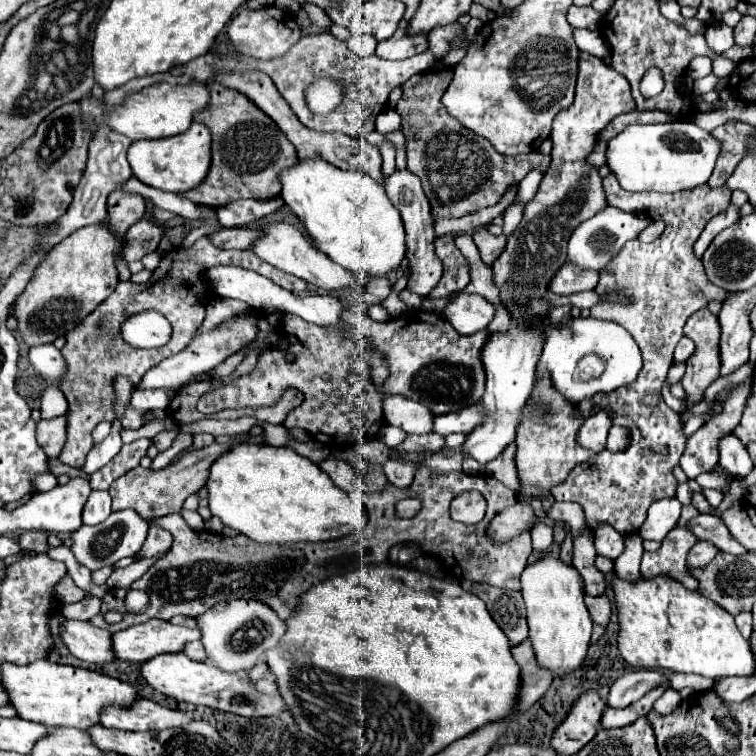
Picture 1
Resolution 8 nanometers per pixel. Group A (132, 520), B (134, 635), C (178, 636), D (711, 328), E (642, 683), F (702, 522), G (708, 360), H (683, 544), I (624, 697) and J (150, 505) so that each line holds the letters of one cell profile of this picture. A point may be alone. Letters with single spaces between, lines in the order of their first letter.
A
B C
D G
E I
F
H
J

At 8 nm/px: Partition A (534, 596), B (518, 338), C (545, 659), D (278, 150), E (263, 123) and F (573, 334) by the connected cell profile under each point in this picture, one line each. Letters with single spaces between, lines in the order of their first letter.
A C
B
D E
F

